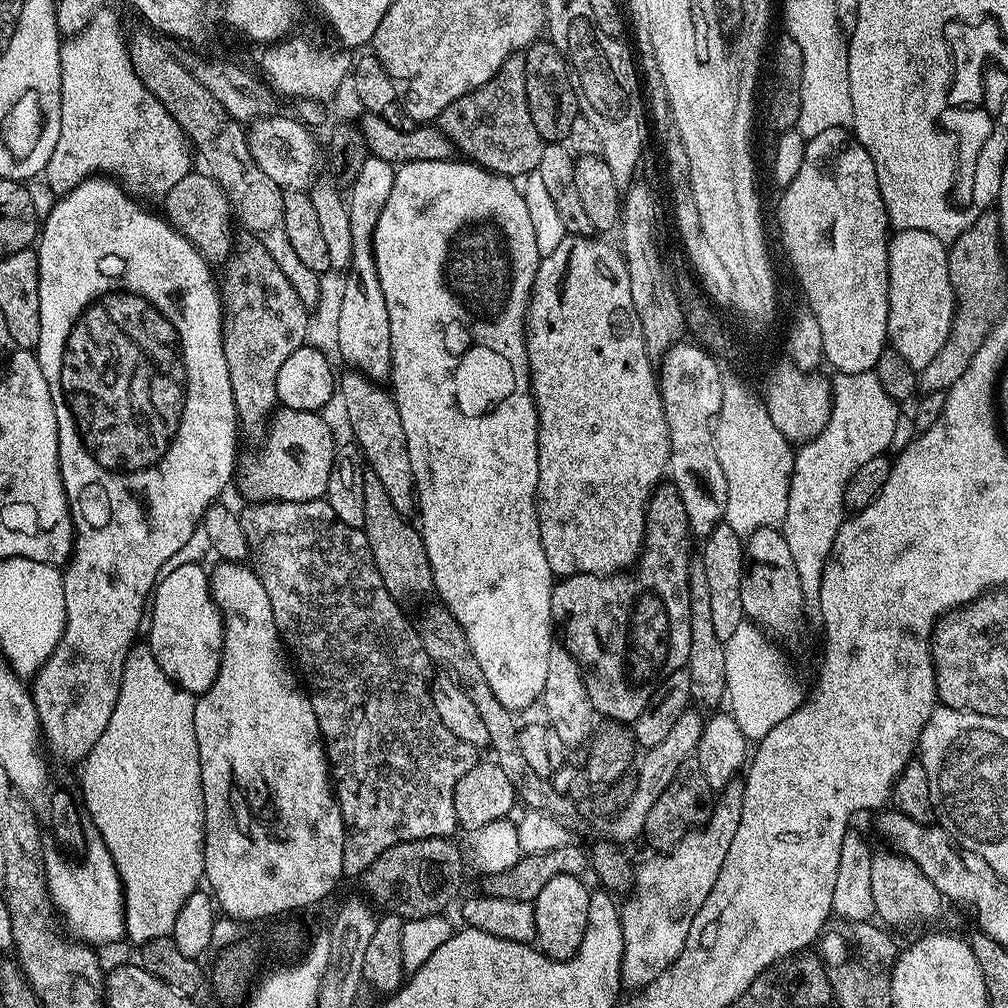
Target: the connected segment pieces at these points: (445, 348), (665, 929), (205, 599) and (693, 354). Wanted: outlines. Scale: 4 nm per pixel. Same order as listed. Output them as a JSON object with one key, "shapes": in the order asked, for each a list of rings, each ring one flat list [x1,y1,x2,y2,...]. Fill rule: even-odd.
{"shapes":[[[459,159,443,160,442,162,410,162,409,164,399,165,395,169,393,189,390,198,386,201,385,209,382,210,378,218,376,229,373,234,373,256,376,258,377,276,381,284,382,294,385,296,386,310,389,311,390,322,390,350,392,351,392,368,390,375,390,395,396,401,398,414,402,418,402,430,406,434,406,450,410,450,410,466,416,479,416,491,418,493,418,513,420,521,418,527,421,536,424,537,426,554,430,558,432,567,432,586,439,603,448,608,450,614,461,624,466,638,469,640,470,649,474,652,474,657,478,658,478,663,482,666,482,671,486,674,486,679,490,684,502,706,518,710,518,708,528,708,532,703,539,701,546,686,547,659,550,655,550,648,554,643,552,628,554,621,552,618,552,590,554,587,554,577,550,570,550,562,546,562,546,554,542,550,542,538,540,537,540,518,536,511,536,487,538,486,538,414,536,413,536,403,532,400,532,381,528,374,528,351,524,345,524,317,528,315,528,298,532,294,534,278,540,265,540,251,538,242,534,238,534,226,530,222,530,213,526,210,523,191,518,187,515,179,506,176,497,176,495,172,488,172,480,165,471,162,461,162]],[[732,779,715,797,712,817,705,824,685,834,671,850,652,854,656,856,635,869,636,889,628,901,623,901,620,914,624,935,620,983,625,989,639,990,654,982,684,949,690,922,694,922,694,914,702,910,706,894,718,882,718,870,726,858,726,850,730,850,730,842,734,842,742,818,743,797,743,779]],[[203,563,187,564,161,575,150,597,150,619,146,624,146,643,158,666,178,687,193,694,210,690,224,649,224,622,212,598,209,573,206,568,204,572,204,567]],[[681,342,672,348,664,354,661,363,663,364,658,370,658,383,660,397,664,403,670,442,667,475,671,483,676,485,678,494,682,498,682,506,686,506,689,533,693,537,703,538,712,533,725,519,724,511,727,506,726,477,718,462,713,432,715,418,719,414,719,407,722,406,722,368,716,365,719,364,717,357,692,342]]]}

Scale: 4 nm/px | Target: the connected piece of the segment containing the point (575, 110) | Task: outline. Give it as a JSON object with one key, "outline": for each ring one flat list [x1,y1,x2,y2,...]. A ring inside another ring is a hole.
{"outline":[[541,38,524,51,526,62,526,100,530,118,545,143,563,143,571,123,579,115,579,95,565,53,552,41]]}

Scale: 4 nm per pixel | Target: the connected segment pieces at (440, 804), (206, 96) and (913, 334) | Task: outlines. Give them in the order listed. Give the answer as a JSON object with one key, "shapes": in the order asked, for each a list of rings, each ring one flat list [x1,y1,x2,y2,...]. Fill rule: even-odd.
{"shapes":[[[327,499,303,500,302,502,286,502,285,500,270,500,267,502,252,502,248,508,239,509,240,525,246,534,250,567,256,572,270,598,271,610,274,610,274,622,280,632,283,647,290,653,291,659,296,659,295,667,302,677,303,687,306,689,308,701,316,715,320,727,320,739,324,741,326,759,330,765,330,776,334,781,334,795,340,806,340,813,344,819,344,849,342,850,342,870,344,876,363,877,364,872,390,846,410,842,411,840,425,840,435,836,451,837,452,831,457,831,458,825,454,814,454,786,458,786,458,778,470,770,470,766,478,763,478,750,473,744,462,742,462,738,454,738,446,726,442,726,442,718,438,718,438,710,434,710,430,675,428,666,430,659,422,646,422,638,417,632,417,625,404,617,399,608,397,597,391,596,382,582,382,574,378,574,378,566,374,566,372,551,363,528,346,526,334,514]],[[140,32,131,37,128,52,132,58,132,65,140,80,166,106,168,113,178,122,185,137,194,149,194,168,204,176,210,176,226,195,229,205,234,209,234,216,240,219,240,228,249,232,266,250,270,250,270,258,278,262,278,270,286,274,290,286,294,286,294,294,302,298,304,307,312,310,319,301,319,275,298,258,294,246,290,246,290,238,286,238,284,229,284,192,276,185,274,178,270,178,254,162,254,154,250,154,246,128,241,121,234,119,202,86,202,82,194,79,191,72,183,63,172,60,172,52,159,40,159,35,147,36]],[[899,229,888,241,888,344,891,351,902,354,902,358,906,358,906,362,910,362,910,366,914,369,922,370,926,366,930,366,930,361,936,357,938,350,942,350,942,346,946,346,946,338,950,334,950,326,952,325,952,315,955,313,956,297,952,295,952,287,950,286,948,248,945,241,940,240,934,234,926,234,926,230]]]}

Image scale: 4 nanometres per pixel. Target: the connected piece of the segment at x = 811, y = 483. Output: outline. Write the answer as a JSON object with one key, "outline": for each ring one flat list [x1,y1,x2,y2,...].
{"outline":[[875,371,871,372,859,372,858,374,850,374,849,372,836,372,831,377,830,383,832,385,832,413,830,414,829,420,826,422,825,428,828,432,821,430,824,436,817,434,812,441,801,443,799,447,795,449,795,456,793,458,793,476,790,478,789,488,789,506,786,509,786,516,782,523,782,531,786,538,786,546,790,546,790,555,794,557,794,566,798,566,798,578,802,582,802,594,804,595,805,601,816,602,820,599,820,583,822,582,822,574,824,573,824,567,828,561,828,555,830,550,834,546,834,538,838,534,838,530,842,527,846,519,846,509,844,507,844,491,846,486,850,482,852,472,858,470,858,466,866,466,866,462,870,462,870,458,875,456,885,455,889,450,888,447,892,444,892,439,896,436,896,427,900,424,900,412,898,409,897,401,890,398,890,394,886,394,886,390,882,390,882,382,878,382]]}

